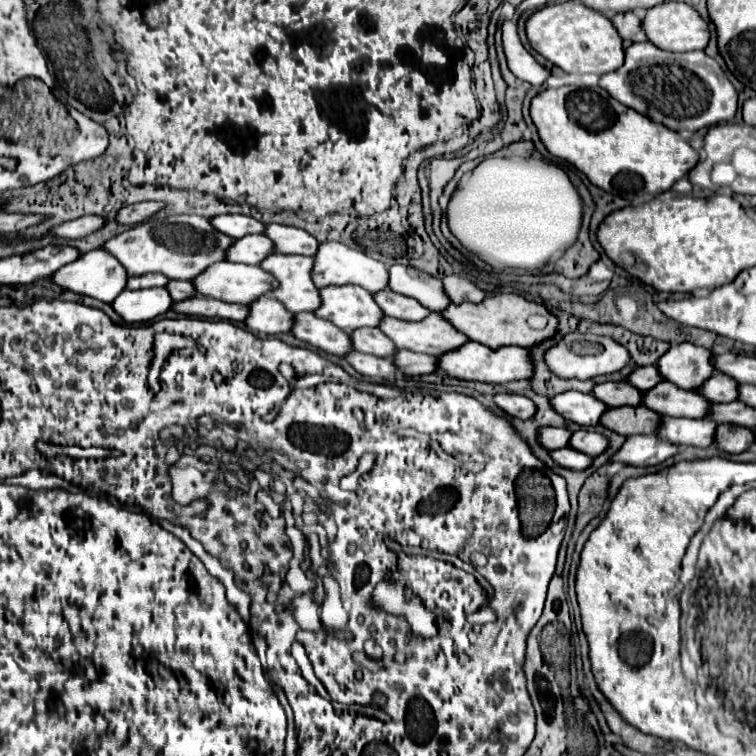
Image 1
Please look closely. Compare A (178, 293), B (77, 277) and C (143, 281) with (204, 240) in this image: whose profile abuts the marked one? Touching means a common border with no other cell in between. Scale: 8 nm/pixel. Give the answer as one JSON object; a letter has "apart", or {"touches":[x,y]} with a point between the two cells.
{"A":{"touches":[179,279]},"B":{"touches":[117,260]},"C":{"touches":[149,273]}}

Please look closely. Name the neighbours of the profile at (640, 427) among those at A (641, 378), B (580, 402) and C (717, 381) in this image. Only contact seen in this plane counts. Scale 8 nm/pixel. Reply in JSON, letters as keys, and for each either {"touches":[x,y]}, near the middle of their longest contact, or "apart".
{"A":"apart","B":{"touches":[601,415]},"C":"apart"}

